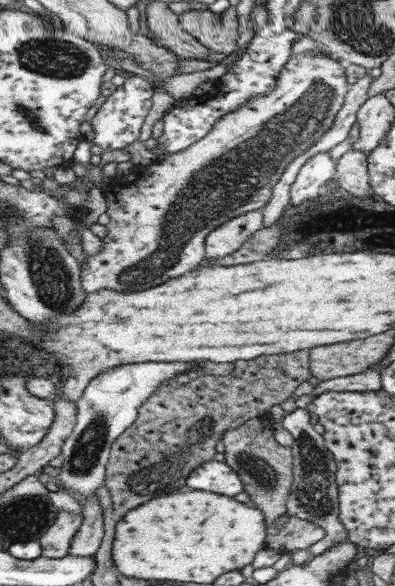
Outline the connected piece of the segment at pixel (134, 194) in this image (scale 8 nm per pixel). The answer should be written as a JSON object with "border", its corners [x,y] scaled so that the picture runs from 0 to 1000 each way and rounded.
{"border":[[[775,85],[775,90],[742,94],[714,121],[711,135],[704,138],[704,148],[694,152],[694,159],[678,159],[673,164],[643,164],[628,183],[613,183],[613,186],[582,193],[562,206],[552,206],[552,213],[544,213],[527,232],[491,242],[481,253],[410,266],[410,271],[387,283],[342,283],[329,297],[286,300],[266,321],[256,324],[268,340],[268,362],[276,369],[273,381],[263,384],[268,401],[253,406],[261,413],[258,423],[238,435],[213,432],[213,442],[203,447],[203,456],[208,456],[208,469],[203,469],[208,473],[208,493],[218,500],[253,497],[253,493],[289,493],[289,497],[304,497],[304,500],[365,497],[365,493],[385,493],[395,486],[410,486],[410,483],[420,483],[435,473],[456,473],[461,466],[476,466],[476,462],[486,462],[486,459],[516,451],[524,442],[519,415],[532,398],[595,370],[643,358],[663,360],[689,340],[694,319],[709,311],[714,297],[734,278],[757,265],[765,265],[770,258],[790,253],[820,229],[846,217],[846,206],[851,206],[856,193],[866,188],[866,174],[873,171],[871,162],[878,162],[876,155],[881,155],[868,109],[861,99],[846,104],[825,90],[810,90],[810,85]]]}

